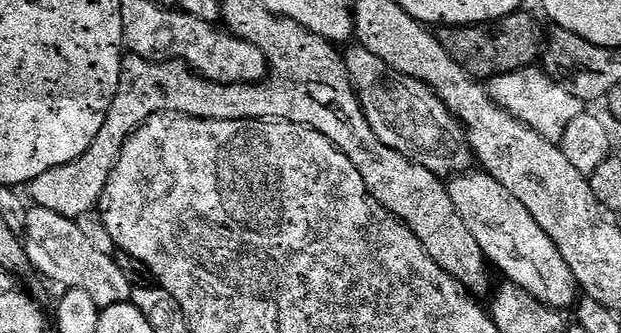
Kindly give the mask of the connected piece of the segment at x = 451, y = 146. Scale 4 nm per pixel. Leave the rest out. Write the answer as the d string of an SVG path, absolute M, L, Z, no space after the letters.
M358 44L349 48L343 54L348 74L375 136L379 136L387 148L395 148L395 152L407 156L432 174L456 176L466 173L472 167L469 165L475 162L466 127L445 107L440 96L424 82L392 73L385 61L367 48Z

